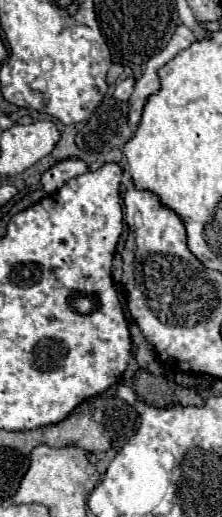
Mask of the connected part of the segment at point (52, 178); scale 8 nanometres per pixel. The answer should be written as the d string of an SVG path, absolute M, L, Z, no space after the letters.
M63 160L57 166L49 168L41 176L41 184L47 194L55 194L63 184L67 184L71 178L77 178L87 172L87 164L83 160Z

